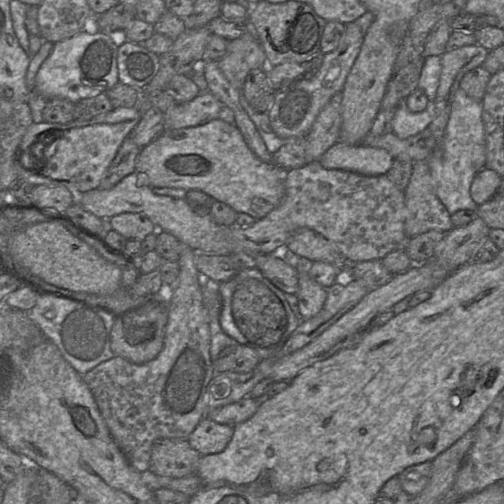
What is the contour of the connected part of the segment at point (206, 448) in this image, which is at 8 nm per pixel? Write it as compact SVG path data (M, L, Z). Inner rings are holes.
M203 418L188 437L190 446L201 456L222 452L233 437L234 428Z

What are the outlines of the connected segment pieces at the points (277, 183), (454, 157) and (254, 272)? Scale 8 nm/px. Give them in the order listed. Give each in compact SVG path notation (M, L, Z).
M220 118L203 125L164 131L161 136L141 149L136 159L136 171L144 174L151 187L199 190L226 203L237 213L249 214L257 220L276 208L284 197L286 170L274 162L267 163L259 159L247 145L236 124L230 124Z
M458 88L453 95L450 106L451 112L445 128L442 149L438 149L438 144L436 142L436 148L427 161L433 178L436 195L444 204L448 212L453 214L459 210L476 211L478 205L471 198L470 186L475 175L486 167L486 140L484 123L482 120L482 101L470 98L461 88Z
M243 266L235 276L237 289L232 298L232 315L239 330L247 337L260 360L276 355L301 323L285 293L274 286L254 266Z

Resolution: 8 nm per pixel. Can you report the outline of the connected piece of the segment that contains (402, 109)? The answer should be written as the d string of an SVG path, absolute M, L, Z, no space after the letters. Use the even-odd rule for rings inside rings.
M404 100L396 108L394 118L392 119L392 133L402 139L415 136L428 128L434 117L434 101L429 101L427 108L422 112L411 112Z

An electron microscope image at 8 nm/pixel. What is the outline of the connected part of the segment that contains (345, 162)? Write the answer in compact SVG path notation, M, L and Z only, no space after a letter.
M340 141L331 146L320 158L327 169L356 172L366 176L384 175L394 157L387 150L363 144L348 145Z

